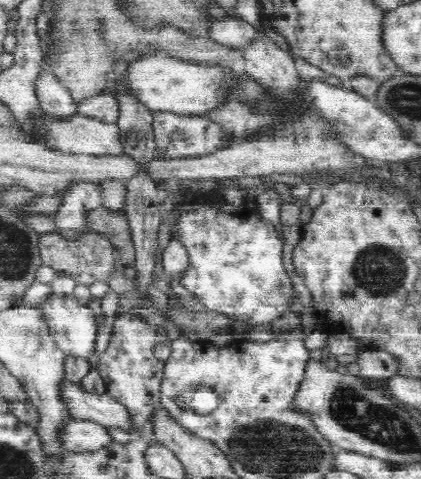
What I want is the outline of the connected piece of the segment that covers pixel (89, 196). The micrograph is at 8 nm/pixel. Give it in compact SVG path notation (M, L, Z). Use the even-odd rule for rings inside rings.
M70 181L61 192L61 202L54 215L55 225L58 230L70 229L70 231L87 231L88 215L90 211L101 207L101 195L99 187L90 181Z

